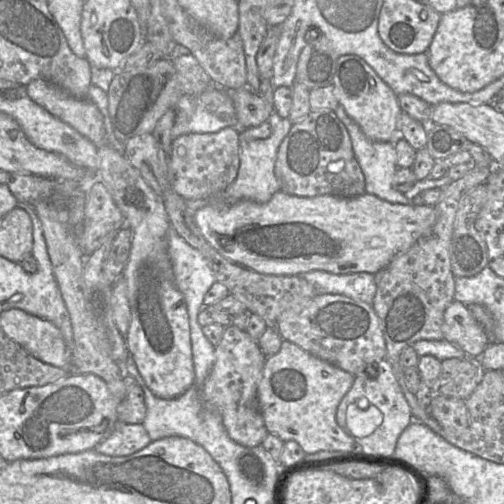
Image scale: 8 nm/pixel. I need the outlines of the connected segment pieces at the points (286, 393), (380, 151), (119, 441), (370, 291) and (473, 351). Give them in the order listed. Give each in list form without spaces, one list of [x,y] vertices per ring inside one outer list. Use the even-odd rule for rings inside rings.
[[[282,341],[278,353],[267,357],[258,385],[258,403],[269,434],[283,442],[297,442],[306,454],[317,452],[356,452],[356,442],[336,421],[339,403],[352,387],[355,376],[304,351],[296,344]]]
[[[339,105],[334,112],[346,126],[353,146],[355,157],[365,177],[365,192],[393,204],[414,205],[405,195],[393,187],[397,170],[397,158],[392,142],[374,141],[367,137],[360,126],[346,113],[343,106]]]
[[[118,423],[94,450],[107,456],[128,456],[143,449],[150,442],[143,424]]]
[[[310,271],[299,276],[312,284],[320,294],[344,295],[373,306],[377,285],[372,273],[339,275],[325,271]]]
[[[456,300],[445,310],[442,332],[445,340],[463,349],[467,356],[480,357],[489,344],[468,306]]]

